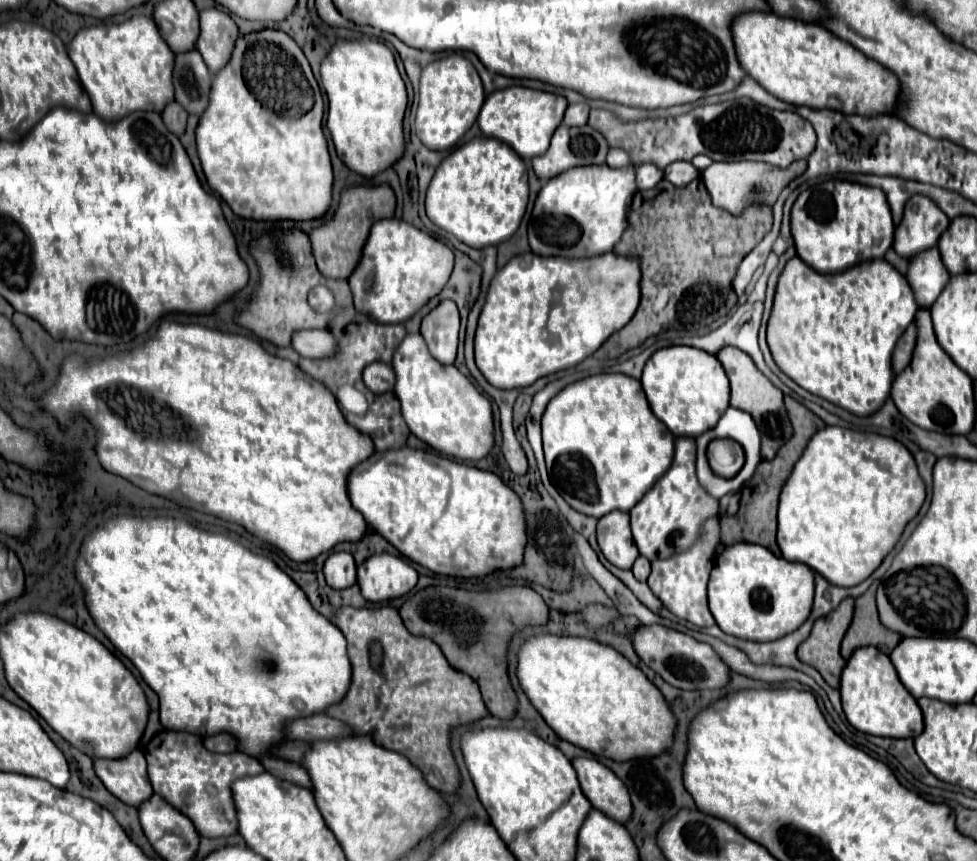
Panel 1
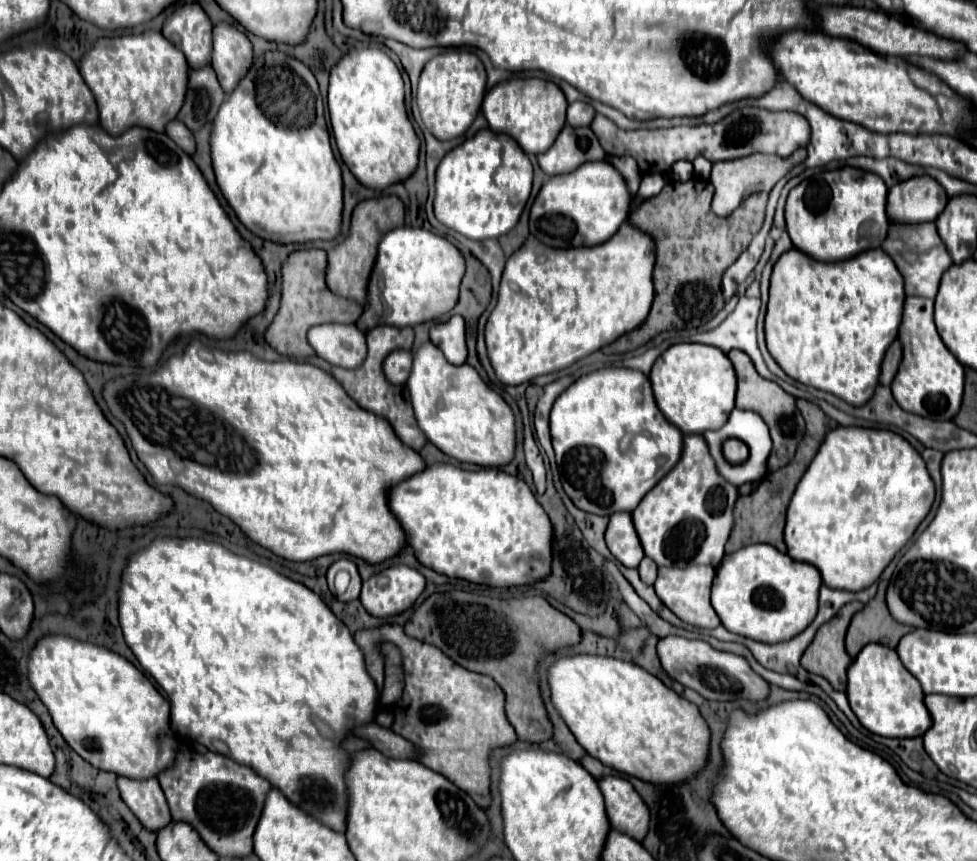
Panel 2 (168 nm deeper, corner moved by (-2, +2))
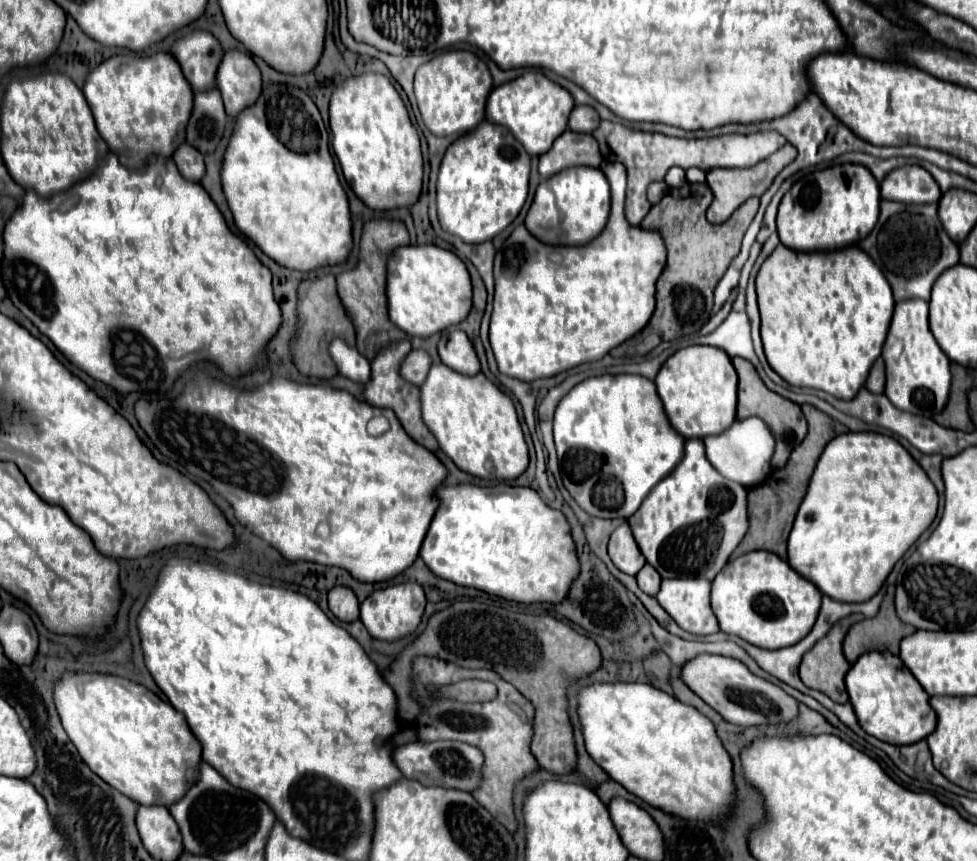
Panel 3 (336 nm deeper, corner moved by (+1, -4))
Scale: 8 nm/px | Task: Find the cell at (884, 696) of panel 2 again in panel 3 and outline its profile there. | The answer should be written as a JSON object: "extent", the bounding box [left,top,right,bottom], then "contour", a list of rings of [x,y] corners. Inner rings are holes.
{"extent":[846,652,936,744],"contour":[[[890,652],[862,654],[846,674],[846,688],[862,730],[882,742],[912,744],[924,740],[936,728],[936,712],[928,704],[930,696],[902,660]]]}

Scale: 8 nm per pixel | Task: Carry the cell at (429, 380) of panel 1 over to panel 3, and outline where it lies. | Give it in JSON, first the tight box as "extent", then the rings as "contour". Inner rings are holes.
{"extent":[420,362,528,480],"contour":[[[442,362],[432,364],[426,380],[420,384],[420,404],[422,404],[424,424],[438,440],[440,450],[460,470],[486,480],[514,480],[528,468],[528,446],[524,442],[516,408],[512,400],[504,392],[500,392],[484,374],[466,376],[450,370]]]}

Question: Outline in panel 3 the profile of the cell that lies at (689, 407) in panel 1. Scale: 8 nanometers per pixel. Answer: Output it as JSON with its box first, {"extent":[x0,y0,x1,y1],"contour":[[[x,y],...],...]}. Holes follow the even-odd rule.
{"extent":[656,346,738,438],"contour":[[[688,346],[672,354],[656,376],[656,390],[674,430],[684,438],[706,438],[724,432],[736,420],[738,376],[724,350]]]}

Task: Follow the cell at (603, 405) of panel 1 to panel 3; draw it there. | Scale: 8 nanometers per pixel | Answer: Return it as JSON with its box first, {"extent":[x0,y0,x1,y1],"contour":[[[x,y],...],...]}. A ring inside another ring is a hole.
{"extent":[554,374,684,518],"contour":[[[604,374],[576,384],[556,408],[554,444],[564,488],[584,512],[596,518],[630,518],[648,492],[666,478],[684,456],[684,438],[670,426],[654,382],[636,374]],[[602,474],[610,474],[610,478],[604,480],[616,482],[620,488],[594,488],[602,484]]]}

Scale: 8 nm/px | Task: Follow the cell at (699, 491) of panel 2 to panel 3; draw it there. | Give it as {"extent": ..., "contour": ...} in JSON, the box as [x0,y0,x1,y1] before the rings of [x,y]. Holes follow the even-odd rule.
{"extent":[628,440,748,580],"contour":[[[686,440],[684,460],[654,486],[642,506],[628,518],[634,540],[642,550],[646,562],[658,570],[662,578],[708,578],[712,580],[726,564],[732,550],[740,544],[748,530],[746,514],[746,488],[720,476],[706,460],[702,440]]]}

